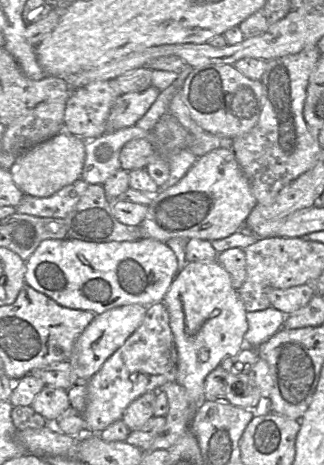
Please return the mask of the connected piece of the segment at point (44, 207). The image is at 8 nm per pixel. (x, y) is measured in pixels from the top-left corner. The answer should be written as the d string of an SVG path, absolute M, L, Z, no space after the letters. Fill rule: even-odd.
M80 178L49 197L35 197L24 194L16 207L16 212L38 217L65 219L88 186L89 184Z

